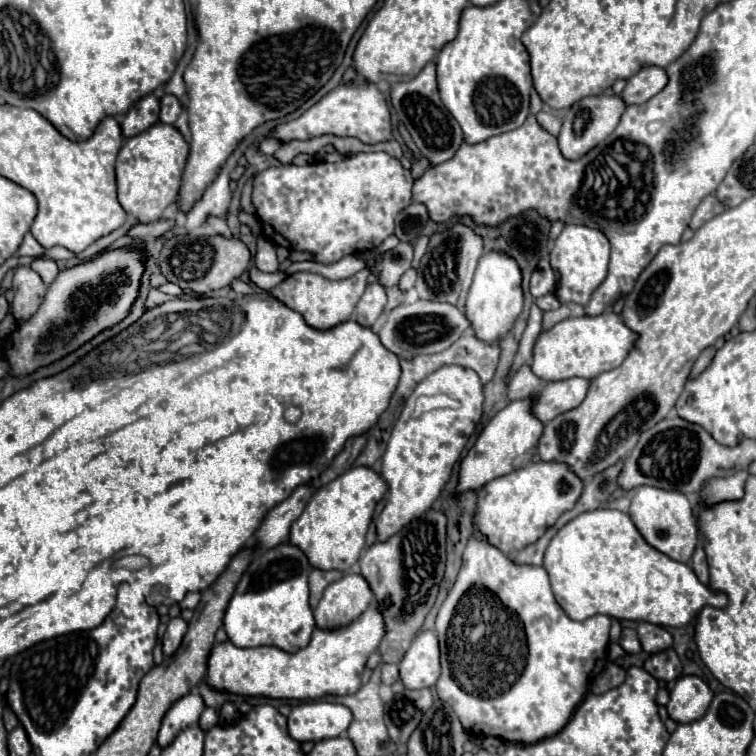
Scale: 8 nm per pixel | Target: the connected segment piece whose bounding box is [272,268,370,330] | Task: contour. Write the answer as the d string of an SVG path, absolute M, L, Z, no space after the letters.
M364 268L360 272L356 272L350 278L344 280L328 280L320 274L310 274L310 272L296 272L292 276L288 276L282 284L278 284L272 290L272 296L276 296L278 300L282 300L288 308L294 308L296 312L300 312L306 320L306 324L310 324L312 328L332 328L336 324L342 324L346 320L350 320L354 316L354 308L366 288L366 278L370 276L370 270Z

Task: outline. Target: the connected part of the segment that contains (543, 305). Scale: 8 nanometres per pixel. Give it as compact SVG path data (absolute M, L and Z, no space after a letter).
M546 294L546 296L542 296L542 298L538 298L536 300L536 304L540 306L540 310L554 310L554 308L560 308L562 304L560 304L560 300L556 298L556 294Z

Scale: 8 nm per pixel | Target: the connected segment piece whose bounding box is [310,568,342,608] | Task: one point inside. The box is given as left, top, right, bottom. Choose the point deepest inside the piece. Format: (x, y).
(319, 579)

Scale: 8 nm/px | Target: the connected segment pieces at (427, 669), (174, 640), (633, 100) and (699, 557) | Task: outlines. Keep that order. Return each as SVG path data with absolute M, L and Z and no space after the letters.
M424 630L410 644L406 656L398 664L400 678L406 688L430 688L440 676L440 648L436 632Z
M172 618L170 620L168 630L166 630L164 638L162 638L162 652L164 652L166 658L172 656L178 650L180 642L182 642L182 638L186 634L186 628L188 628L188 624L182 618Z
M658 66L642 68L638 74L628 78L628 84L622 92L622 100L626 104L644 104L646 100L650 100L652 96L662 92L662 88L666 86L666 80L668 80L668 76L666 76L664 68L658 68Z
M698 546L698 548L694 550L692 560L690 560L690 566L692 566L692 570L696 572L698 580L700 580L702 584L708 584L708 564L706 564L706 552L704 552L702 546Z

